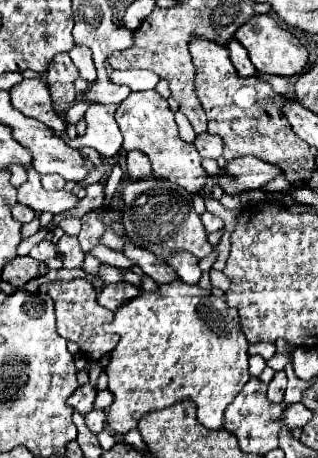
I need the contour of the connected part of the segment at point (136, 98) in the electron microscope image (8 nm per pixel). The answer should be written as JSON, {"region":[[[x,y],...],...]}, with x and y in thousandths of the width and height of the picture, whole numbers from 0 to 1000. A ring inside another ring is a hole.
{"region":[[[431,199],[406,203],[406,212],[362,242],[362,264],[387,290],[387,325],[393,330],[450,330],[462,334],[481,382],[506,391],[531,391],[538,400],[569,404],[594,421],[626,421],[626,413],[651,400],[651,378],[632,365],[632,343],[607,312],[588,312],[563,299],[557,269],[544,260],[544,242],[525,221],[487,199]]]}

